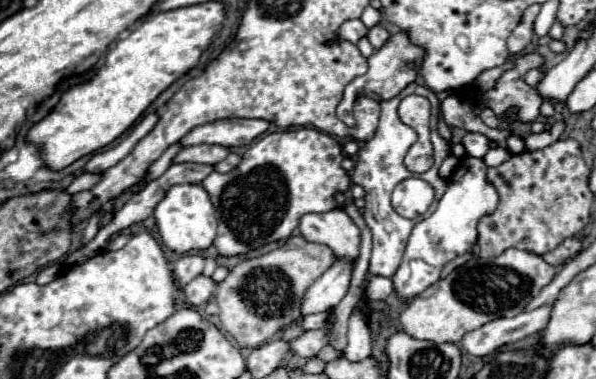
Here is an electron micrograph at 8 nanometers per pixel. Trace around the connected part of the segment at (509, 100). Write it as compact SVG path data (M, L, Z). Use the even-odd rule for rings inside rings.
M536 53L530 55L520 55L514 69L506 71L498 81L496 87L492 91L484 93L484 105L490 107L498 117L504 115L504 111L512 105L516 105L520 111L520 121L536 121L540 117L540 105L543 103L542 97L538 97L532 87L528 87L522 81L522 75L528 69L540 67L544 63L544 59Z

